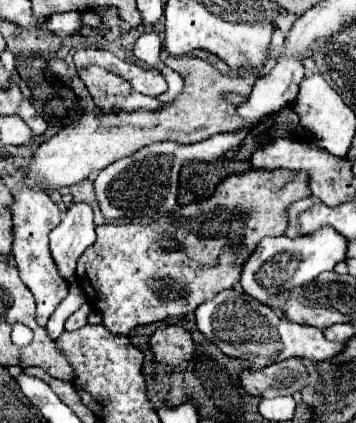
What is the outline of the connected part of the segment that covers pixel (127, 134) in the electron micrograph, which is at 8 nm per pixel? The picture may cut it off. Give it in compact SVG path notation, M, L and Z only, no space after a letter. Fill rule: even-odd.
M183 55L183 57L167 57L165 65L171 67L173 71L177 71L183 81L183 93L179 95L179 99L175 99L173 103L167 103L161 107L161 111L157 113L149 113L149 111L135 111L135 113L85 113L79 121L75 121L73 125L61 129L55 137L51 137L49 141L41 143L37 147L37 151L33 153L27 169L25 169L25 177L23 183L27 187L39 187L39 189L67 189L71 185L77 185L83 179L91 179L95 177L101 169L105 169L107 165L115 163L117 159L123 157L131 157L133 153L137 153L139 149L157 143L157 141L175 141L175 143L197 143L203 141L215 133L225 133L225 131L237 131L241 127L245 127L245 123L241 123L241 117L235 113L235 107L229 105L221 93L227 91L235 91L241 95L249 95L251 87L255 83L255 75L253 73L243 73L239 75L221 75L211 63L197 59L193 55Z

